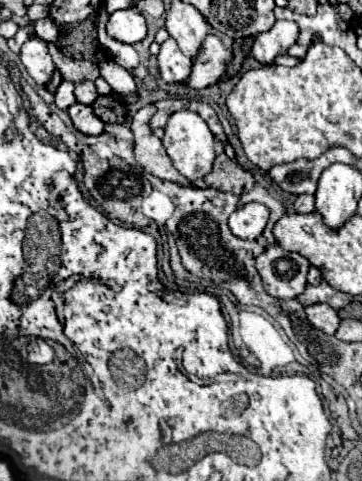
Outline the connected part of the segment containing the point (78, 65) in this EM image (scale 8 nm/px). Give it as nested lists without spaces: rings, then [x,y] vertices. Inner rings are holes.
[[[49,44],[49,52],[53,56],[53,62],[57,66],[57,70],[61,72],[61,76],[65,80],[71,80],[75,84],[83,82],[83,80],[91,80],[95,82],[99,78],[99,68],[97,64],[89,62],[89,60],[73,60],[73,58],[67,58],[65,54],[61,54],[57,50],[55,44]]]

